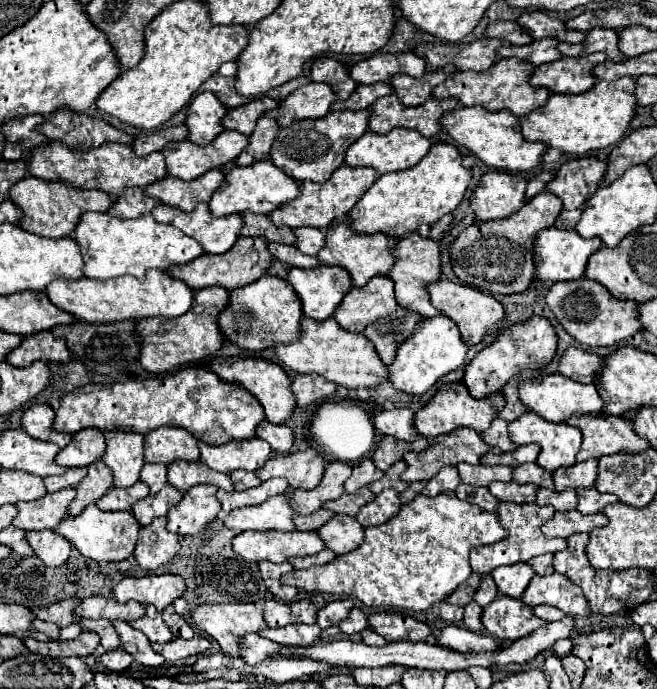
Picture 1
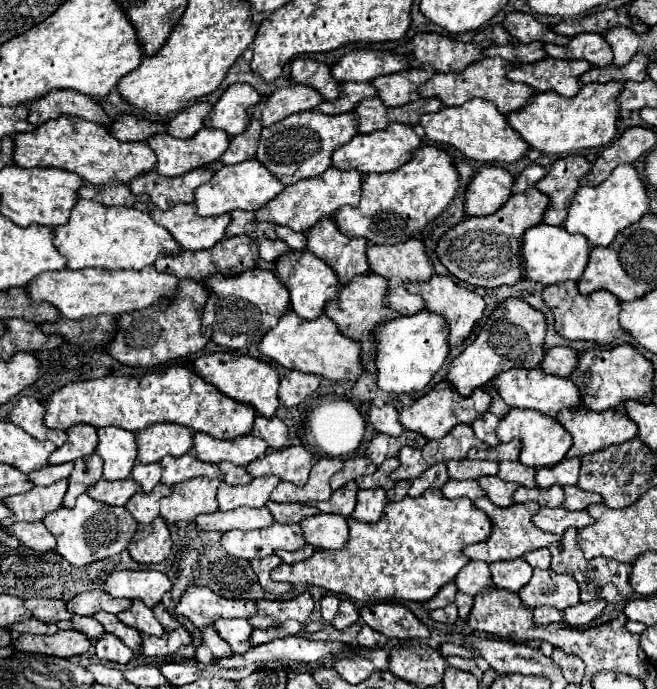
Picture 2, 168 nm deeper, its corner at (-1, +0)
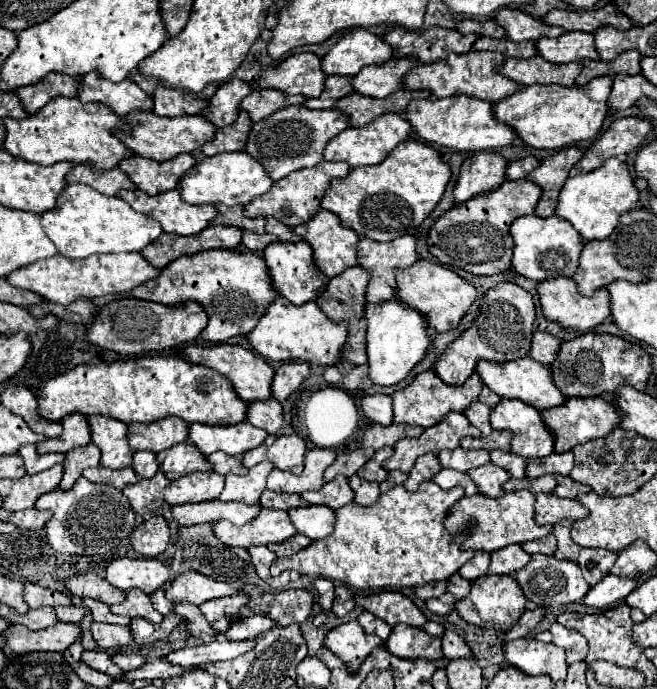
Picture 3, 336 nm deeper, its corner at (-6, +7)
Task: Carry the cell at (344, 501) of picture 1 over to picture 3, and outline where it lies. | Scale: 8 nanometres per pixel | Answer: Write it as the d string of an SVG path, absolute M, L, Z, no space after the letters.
M335 476L331 482L323 484L321 490L303 492L301 498L307 500L309 504L323 504L323 506L337 510L337 508L353 502L353 490L349 488L345 476Z

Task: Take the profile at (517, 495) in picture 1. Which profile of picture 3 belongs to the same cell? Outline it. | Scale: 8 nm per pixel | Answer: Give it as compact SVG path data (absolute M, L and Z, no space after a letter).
M485 464L479 468L473 468L467 472L471 480L475 482L477 490L489 498L499 498L503 494L503 484L511 478L509 472L495 464Z

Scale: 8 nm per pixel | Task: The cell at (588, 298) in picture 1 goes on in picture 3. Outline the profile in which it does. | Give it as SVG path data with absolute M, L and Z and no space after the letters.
M555 278L555 280L539 282L537 292L539 292L539 300L541 300L541 308L543 308L545 318L561 324L563 328L571 328L577 332L589 332L595 326L609 320L611 304L609 304L609 292L605 288L597 290L591 298L585 298L577 292L577 284L573 278Z

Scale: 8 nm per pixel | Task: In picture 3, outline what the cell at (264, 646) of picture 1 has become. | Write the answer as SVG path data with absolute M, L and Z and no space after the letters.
M239 590L237 596L207 600L205 604L199 606L199 610L209 620L215 632L223 632L239 618L239 610L247 604L247 600L249 596L243 590Z

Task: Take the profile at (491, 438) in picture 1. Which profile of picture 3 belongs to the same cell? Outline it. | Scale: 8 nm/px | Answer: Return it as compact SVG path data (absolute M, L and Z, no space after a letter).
M473 402L469 408L465 408L463 412L467 416L467 420L481 430L483 436L489 436L489 432L493 430L489 424L489 414L491 414L491 406L483 404L483 402Z

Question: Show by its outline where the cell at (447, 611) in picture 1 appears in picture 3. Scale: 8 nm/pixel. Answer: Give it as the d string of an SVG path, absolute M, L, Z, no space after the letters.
M443 594L439 598L433 598L427 602L427 608L435 614L449 614L453 608L455 608L455 598L451 594Z

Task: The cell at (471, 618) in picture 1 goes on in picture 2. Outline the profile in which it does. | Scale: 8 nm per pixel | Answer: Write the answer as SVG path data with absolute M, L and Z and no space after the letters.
M458 591L456 593L456 607L458 607L458 615L460 615L460 619L468 619L468 615L470 615L470 611L472 611L472 603L474 603L474 599L470 597L470 595L466 595L466 593L462 593L462 591Z

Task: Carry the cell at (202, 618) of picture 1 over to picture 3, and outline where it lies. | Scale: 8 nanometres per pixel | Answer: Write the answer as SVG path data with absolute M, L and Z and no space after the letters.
M183 572L165 586L167 600L191 602L195 606L201 606L203 602L211 598L223 598L223 596L233 596L233 594L237 594L237 588L225 582L217 582L199 572Z

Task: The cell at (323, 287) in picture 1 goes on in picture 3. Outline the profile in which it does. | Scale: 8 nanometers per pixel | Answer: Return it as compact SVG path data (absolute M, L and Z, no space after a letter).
M303 240L295 242L295 244L273 242L273 244L269 244L269 248L263 250L263 260L269 270L269 278L271 278L273 288L281 296L285 296L289 302L293 302L295 306L301 306L309 300L315 300L315 296L325 288L325 278L317 272L313 262L309 264L309 244L305 244Z

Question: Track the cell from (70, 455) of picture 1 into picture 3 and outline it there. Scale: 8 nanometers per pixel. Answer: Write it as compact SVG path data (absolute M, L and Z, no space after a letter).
M69 414L61 420L63 432L57 438L47 438L41 444L37 444L37 452L47 454L47 452L69 452L77 446L85 446L91 442L91 434L89 434L89 424L87 424L87 416L83 414Z

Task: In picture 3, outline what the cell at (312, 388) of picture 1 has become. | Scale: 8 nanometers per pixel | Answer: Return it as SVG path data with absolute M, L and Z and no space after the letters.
M285 362L283 366L279 366L275 370L275 376L271 382L273 398L283 402L291 392L299 390L299 386L307 378L307 374L309 374L309 366L301 364L301 362Z

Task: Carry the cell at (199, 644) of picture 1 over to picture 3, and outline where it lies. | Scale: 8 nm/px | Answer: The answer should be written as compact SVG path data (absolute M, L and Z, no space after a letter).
M169 612L167 616L163 616L163 622L159 626L151 624L145 618L131 618L129 630L137 644L153 644L157 640L165 640L169 636L169 632L181 622L183 622L181 616L177 616L175 612Z

